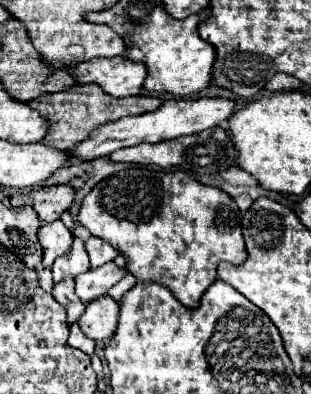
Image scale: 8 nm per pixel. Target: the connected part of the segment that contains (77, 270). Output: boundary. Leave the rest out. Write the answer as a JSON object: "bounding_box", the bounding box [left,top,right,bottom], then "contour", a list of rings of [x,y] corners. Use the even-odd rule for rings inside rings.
{"bounding_box":[51,239,89,283],"contour":[[[75,239],[69,253],[65,253],[63,257],[57,257],[51,269],[53,269],[55,283],[61,281],[65,275],[77,277],[77,275],[85,273],[89,269],[89,257],[87,257],[87,251],[83,247],[83,241]]]}

